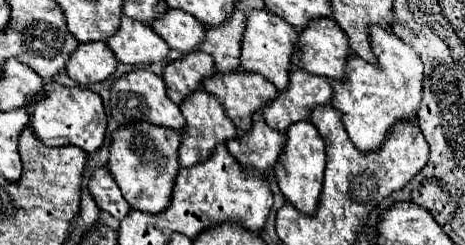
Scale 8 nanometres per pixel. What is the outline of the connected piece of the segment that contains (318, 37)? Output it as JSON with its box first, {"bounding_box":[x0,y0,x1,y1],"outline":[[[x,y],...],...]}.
{"bounding_box":[295,19,351,79],"outline":[[[315,19],[299,33],[295,67],[327,79],[343,79],[345,65],[351,57],[347,35],[339,31],[333,19]]]}

